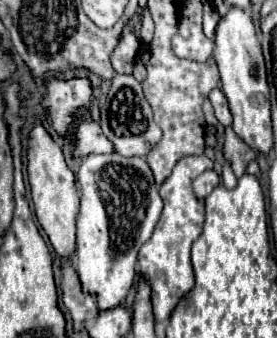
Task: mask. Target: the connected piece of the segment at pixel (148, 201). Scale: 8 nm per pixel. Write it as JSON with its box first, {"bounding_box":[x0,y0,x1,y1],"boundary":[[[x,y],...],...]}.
{"bounding_box":[75,153,163,311],"boundary":[[[119,153],[89,155],[81,163],[77,179],[81,185],[75,255],[77,273],[83,291],[97,299],[99,311],[109,311],[125,301],[133,285],[139,249],[151,237],[163,201],[143,157],[123,157]]]}

